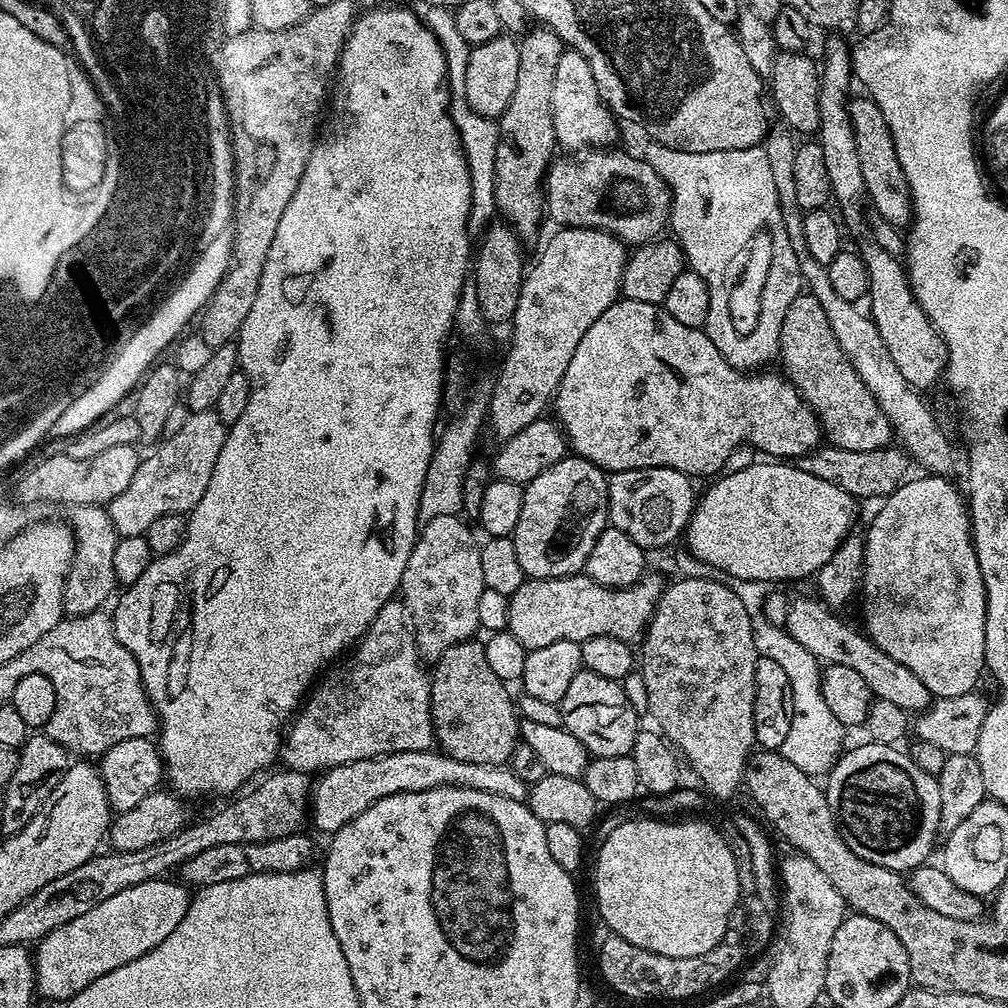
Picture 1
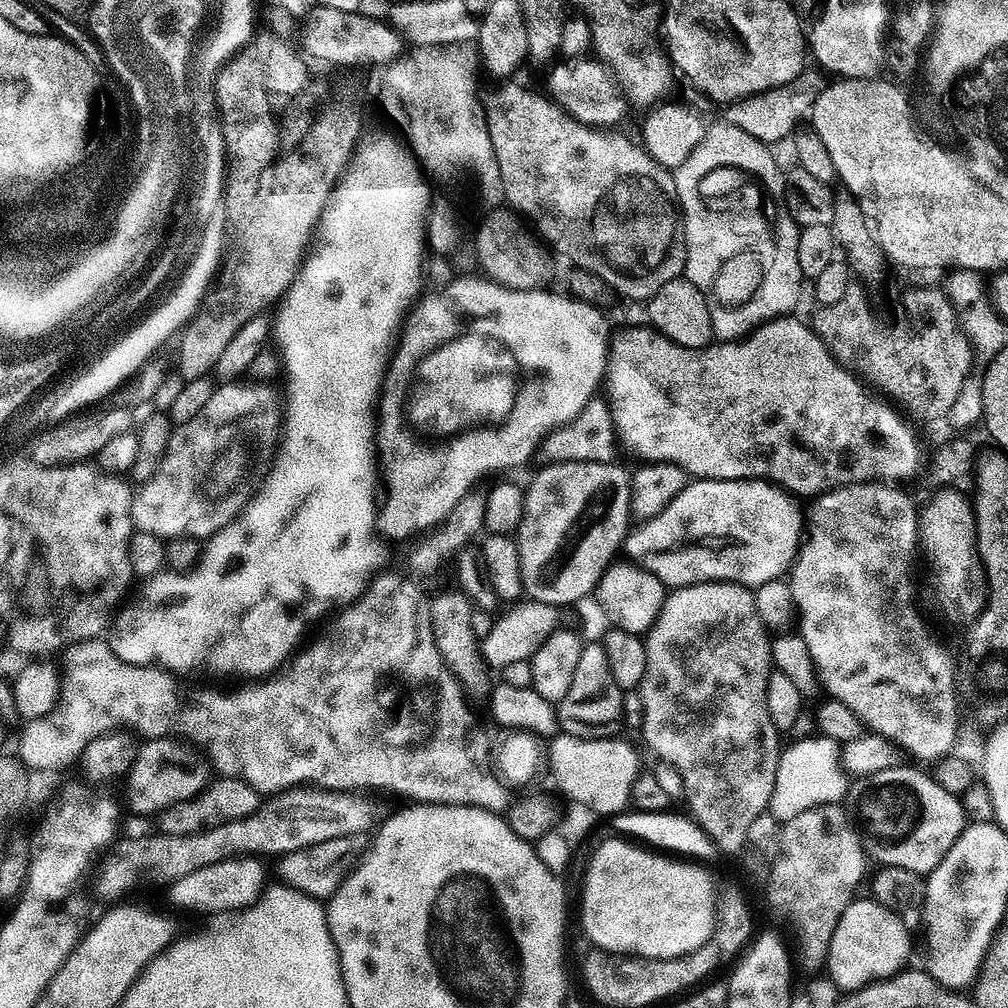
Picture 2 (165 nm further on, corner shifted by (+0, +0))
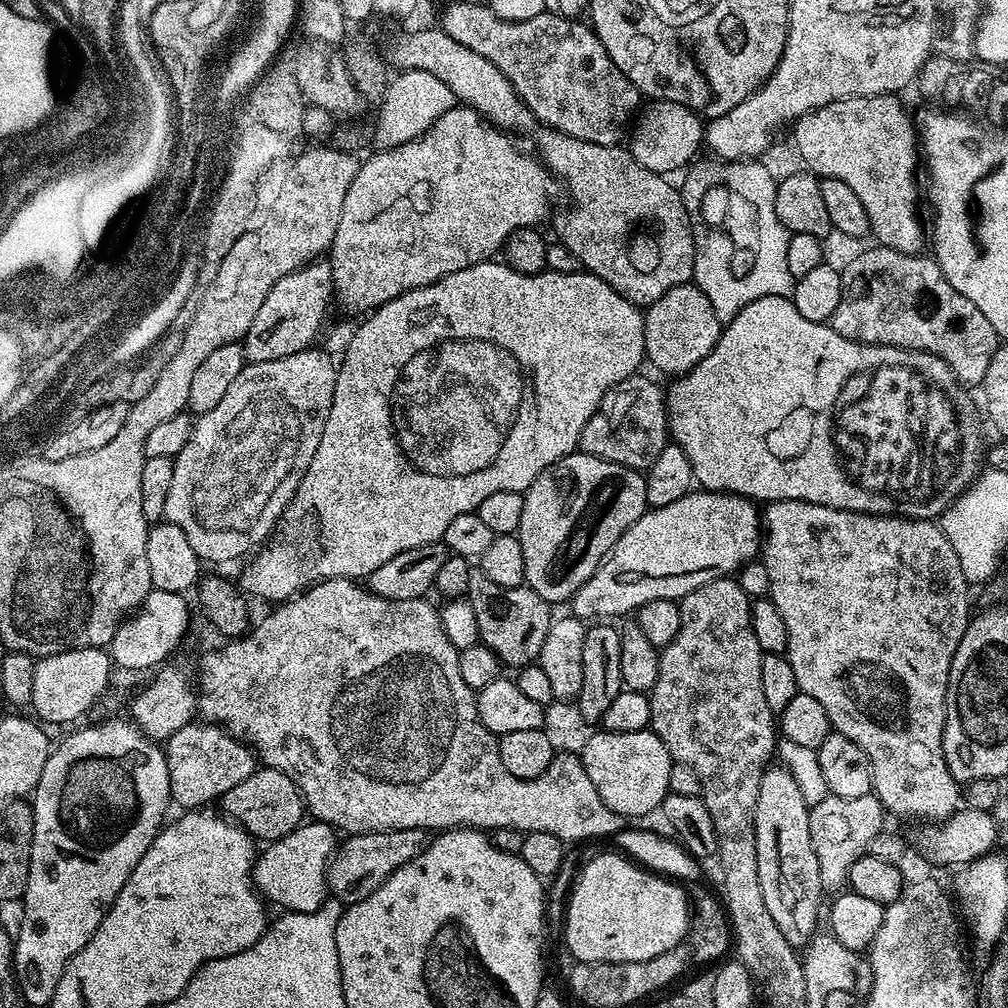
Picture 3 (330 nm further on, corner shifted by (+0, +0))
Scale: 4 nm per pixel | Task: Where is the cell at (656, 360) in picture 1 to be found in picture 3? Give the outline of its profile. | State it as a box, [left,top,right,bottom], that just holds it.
[666,296,986,520]

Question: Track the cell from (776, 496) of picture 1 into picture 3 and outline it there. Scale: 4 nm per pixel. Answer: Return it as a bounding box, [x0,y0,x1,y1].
[570,490,762,618]

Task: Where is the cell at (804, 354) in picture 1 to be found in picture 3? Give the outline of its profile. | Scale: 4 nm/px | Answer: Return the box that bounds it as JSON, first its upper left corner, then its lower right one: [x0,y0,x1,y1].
[830,246,1002,386]

